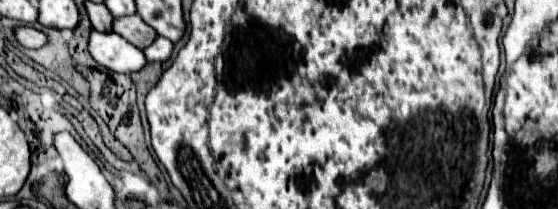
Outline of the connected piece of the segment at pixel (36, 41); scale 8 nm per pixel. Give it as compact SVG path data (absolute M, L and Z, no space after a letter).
M30 26L16 28L16 38L24 48L42 48L44 44L48 44L48 36L36 28L30 28Z

